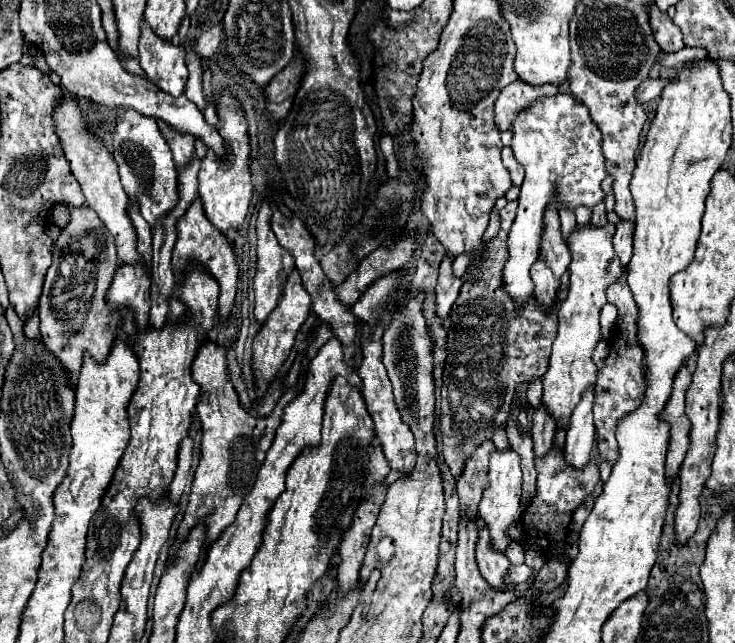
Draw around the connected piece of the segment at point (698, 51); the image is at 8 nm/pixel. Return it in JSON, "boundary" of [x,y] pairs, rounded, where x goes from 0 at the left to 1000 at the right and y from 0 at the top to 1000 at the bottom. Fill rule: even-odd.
{"boundary":[[[935,73],[917,81],[905,84],[899,92],[899,100],[906,106],[927,106],[932,98],[963,87],[956,75]]]}

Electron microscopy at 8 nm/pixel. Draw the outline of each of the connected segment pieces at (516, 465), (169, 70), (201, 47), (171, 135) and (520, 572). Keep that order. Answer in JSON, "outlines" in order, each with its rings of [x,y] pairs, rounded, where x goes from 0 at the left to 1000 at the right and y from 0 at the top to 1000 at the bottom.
{"outlines":[[[[698,697],[690,700],[671,700],[665,715],[665,759],[657,765],[657,774],[652,781],[652,802],[660,809],[668,827],[668,840],[673,852],[682,858],[695,846],[690,837],[690,821],[709,806],[709,712]]],[[[195,31],[189,59],[189,96],[203,124],[233,149],[246,149],[254,128],[252,78],[216,59]]],[[[293,37],[290,44],[284,44],[268,65],[265,65],[265,78],[276,87],[276,90],[284,90],[295,81],[298,68],[301,68],[301,59],[303,59],[303,37]]],[[[214,190],[216,202],[222,208],[222,215],[227,218],[233,236],[235,236],[235,249],[238,255],[254,255],[254,249],[260,249],[260,243],[265,240],[265,215],[260,208],[246,208],[241,202],[235,202],[227,190]]],[[[706,877],[706,880],[695,880],[690,890],[690,905],[693,908],[709,908],[722,896],[722,883],[717,877]]]]}

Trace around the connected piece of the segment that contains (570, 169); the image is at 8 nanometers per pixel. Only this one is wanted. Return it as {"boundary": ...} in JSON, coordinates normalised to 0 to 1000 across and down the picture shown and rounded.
{"boundary":[[[758,146],[750,152],[733,152],[720,168],[706,174],[695,193],[695,205],[695,233],[714,264],[714,283],[706,302],[703,339],[690,370],[695,401],[684,417],[684,451],[690,451],[698,467],[714,470],[725,454],[720,417],[733,398],[739,330],[744,317],[755,305],[761,323],[774,320],[782,327],[788,317],[799,317],[801,323],[812,320],[820,308],[818,283],[826,274],[826,264],[818,236],[818,205],[804,187],[799,165],[785,159],[780,149]]]}

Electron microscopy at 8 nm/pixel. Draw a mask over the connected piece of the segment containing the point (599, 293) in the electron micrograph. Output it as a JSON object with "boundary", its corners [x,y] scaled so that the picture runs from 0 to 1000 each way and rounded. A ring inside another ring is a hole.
{"boundary":[[[799,348],[799,351],[785,351],[771,370],[780,398],[774,411],[777,442],[771,448],[771,463],[763,470],[761,479],[761,516],[758,526],[752,529],[747,575],[739,585],[739,631],[744,635],[744,641],[750,641],[758,663],[766,666],[771,666],[777,641],[782,628],[788,628],[793,610],[812,588],[812,572],[804,554],[818,526],[815,485],[826,473],[823,451],[831,442],[837,442],[837,435],[842,435],[850,420],[831,379],[834,364],[837,364],[837,348],[823,348],[818,355]]]}

